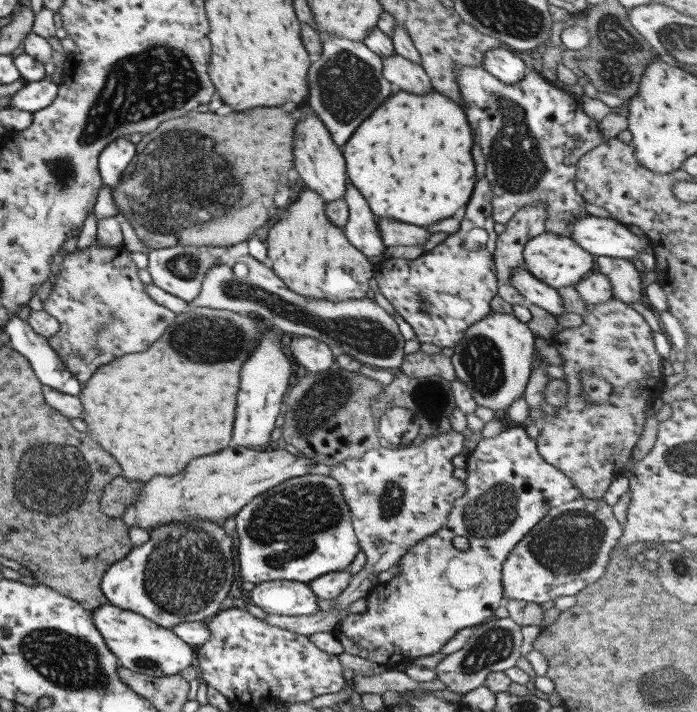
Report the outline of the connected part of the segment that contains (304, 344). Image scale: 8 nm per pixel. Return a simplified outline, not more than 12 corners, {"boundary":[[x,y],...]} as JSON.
{"boundary":[[293,336],[296,364],[310,373],[335,364],[333,350],[319,340]]}

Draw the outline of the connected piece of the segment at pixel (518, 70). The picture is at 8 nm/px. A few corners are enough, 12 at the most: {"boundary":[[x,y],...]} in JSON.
{"boundary":[[505,47],[488,50],[484,69],[504,84],[526,74],[522,58]]}

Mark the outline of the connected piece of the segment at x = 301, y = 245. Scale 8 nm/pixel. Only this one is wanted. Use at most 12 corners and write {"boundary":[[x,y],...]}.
{"boundary":[[306,186],[270,227],[268,265],[290,290],[364,298],[377,266]]}

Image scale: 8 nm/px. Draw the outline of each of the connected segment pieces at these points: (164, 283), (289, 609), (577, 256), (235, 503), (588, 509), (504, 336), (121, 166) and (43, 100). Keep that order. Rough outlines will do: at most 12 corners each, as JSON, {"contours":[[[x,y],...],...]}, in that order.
{"contours":[[[210,246],[150,250],[154,285],[192,304],[217,263]],[[268,581],[247,599],[262,613],[286,616],[320,611],[309,583]],[[570,237],[528,239],[525,267],[555,289],[576,285],[593,254]],[[230,446],[154,476],[121,516],[222,526],[312,458]],[[602,499],[551,508],[502,569],[542,604],[603,576],[623,525]],[[490,311],[453,346],[477,406],[503,416],[522,397],[536,336]],[[124,137],[100,153],[98,170],[113,188],[136,154]],[[26,82],[8,106],[34,113],[50,106],[58,85]]]}

